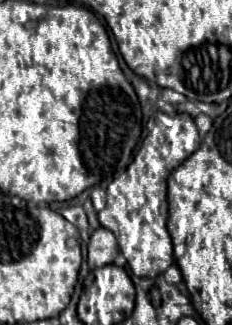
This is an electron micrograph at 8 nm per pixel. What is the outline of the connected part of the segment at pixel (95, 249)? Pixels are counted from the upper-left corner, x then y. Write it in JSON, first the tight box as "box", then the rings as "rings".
{"box":[89,227,119,269],"rings":[[[99,227],[97,231],[93,231],[91,241],[89,241],[89,267],[91,269],[113,263],[117,253],[119,253],[117,239],[109,229]]]}

